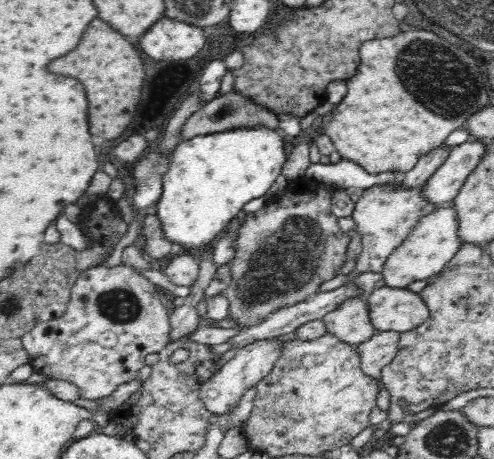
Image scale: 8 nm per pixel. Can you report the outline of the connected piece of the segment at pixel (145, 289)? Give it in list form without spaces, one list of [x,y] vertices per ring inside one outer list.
[[[93,266],[79,272],[79,277],[70,288],[70,300],[65,313],[34,325],[22,337],[23,348],[37,373],[50,376],[53,380],[69,381],[79,388],[81,399],[95,401],[111,395],[119,385],[135,380],[139,369],[145,365],[145,357],[149,353],[162,353],[169,344],[171,326],[166,306],[159,300],[155,284],[129,266]]]

